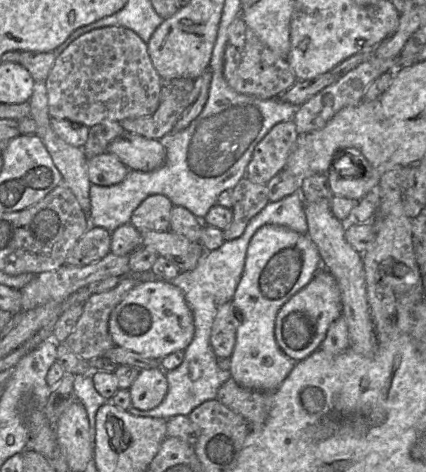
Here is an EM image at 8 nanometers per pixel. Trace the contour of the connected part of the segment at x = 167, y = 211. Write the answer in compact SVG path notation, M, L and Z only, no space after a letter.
M153 194L144 199L133 211L130 224L142 231L170 230L171 211L174 204L163 194Z

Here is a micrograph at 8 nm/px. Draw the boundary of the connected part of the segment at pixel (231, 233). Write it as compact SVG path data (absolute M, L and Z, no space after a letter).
M247 177L241 179L232 191L233 220L223 230L225 241L240 237L249 221L269 203L266 185L253 183Z

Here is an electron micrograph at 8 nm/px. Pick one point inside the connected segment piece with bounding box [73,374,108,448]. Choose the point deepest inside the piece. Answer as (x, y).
(85, 392)

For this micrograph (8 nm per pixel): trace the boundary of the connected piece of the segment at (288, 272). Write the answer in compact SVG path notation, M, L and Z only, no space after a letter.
M274 224L263 225L255 232L232 299L237 326L229 371L239 385L274 392L293 370L296 362L281 350L275 340L276 315L293 295L313 279L321 266L319 251L307 234Z

